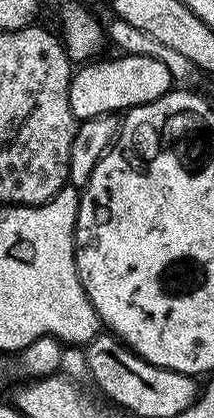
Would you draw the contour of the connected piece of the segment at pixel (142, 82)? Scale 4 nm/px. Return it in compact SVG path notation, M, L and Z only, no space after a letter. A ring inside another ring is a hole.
M130 54L116 56L118 57L114 59L104 61L96 59L87 62L71 74L68 103L79 122L114 115L144 103L154 102L173 88L172 75L162 61L150 56Z

